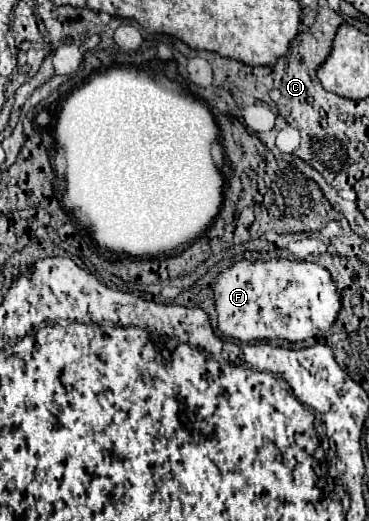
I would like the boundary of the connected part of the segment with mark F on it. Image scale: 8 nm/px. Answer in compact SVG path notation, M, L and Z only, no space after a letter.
M273 258L267 262L251 262L251 260L239 260L233 266L219 272L219 276L213 282L213 300L215 300L215 312L217 312L217 328L223 336L251 342L251 340L287 340L291 344L303 342L307 338L315 338L319 332L329 332L335 324L343 304L341 294L331 278L329 270L321 268L315 262L299 262L299 260L287 260L287 258Z

